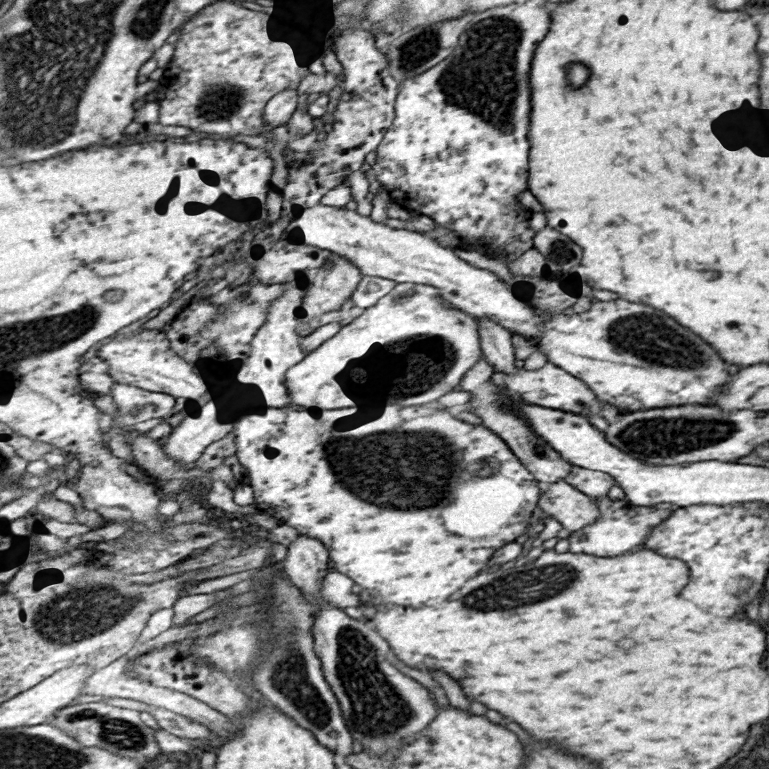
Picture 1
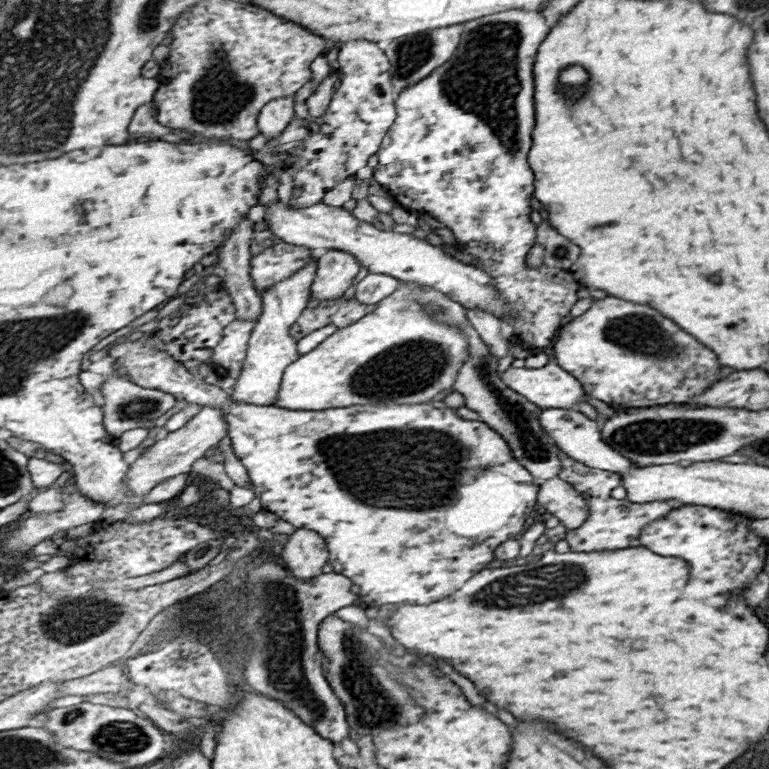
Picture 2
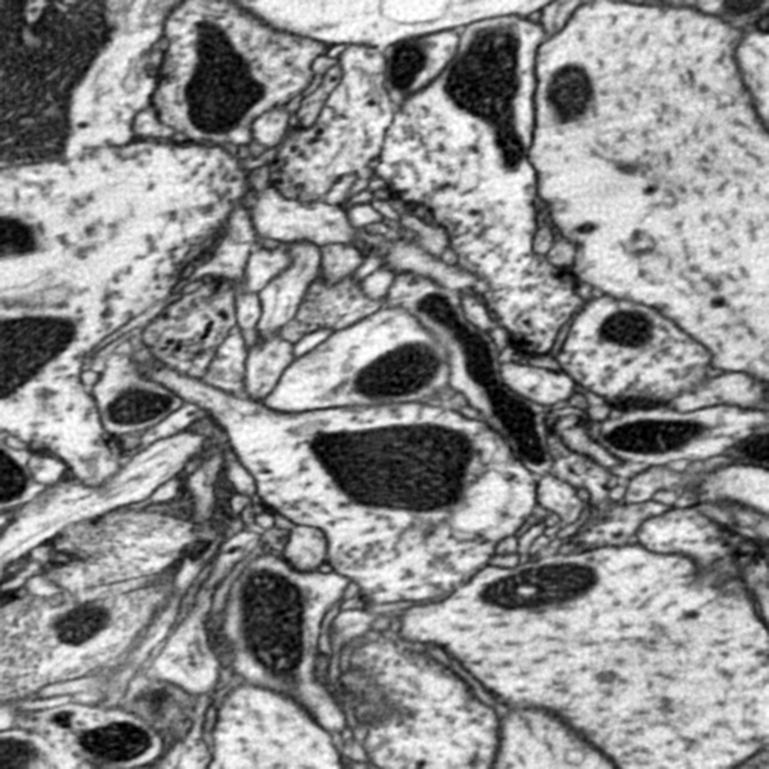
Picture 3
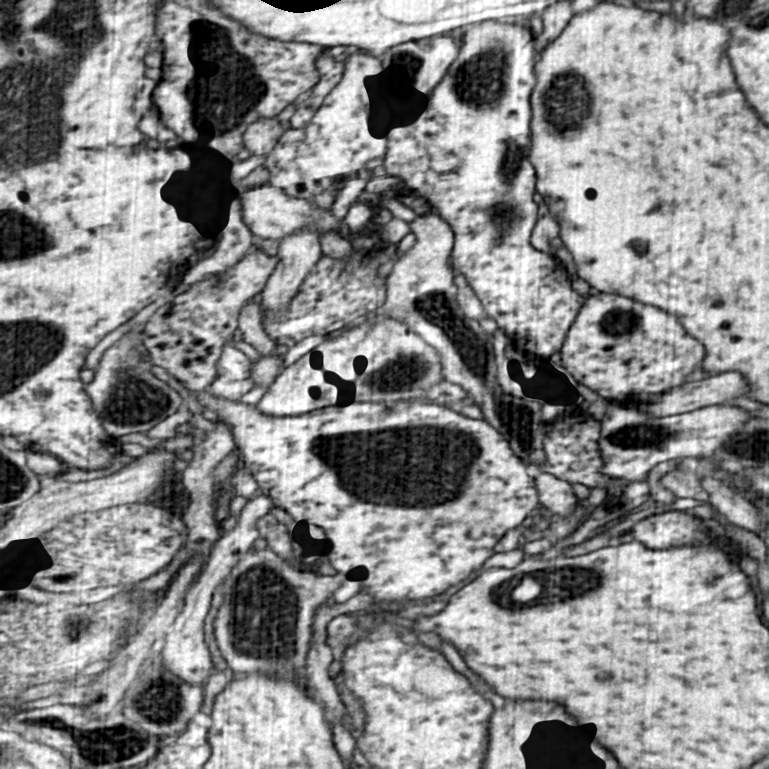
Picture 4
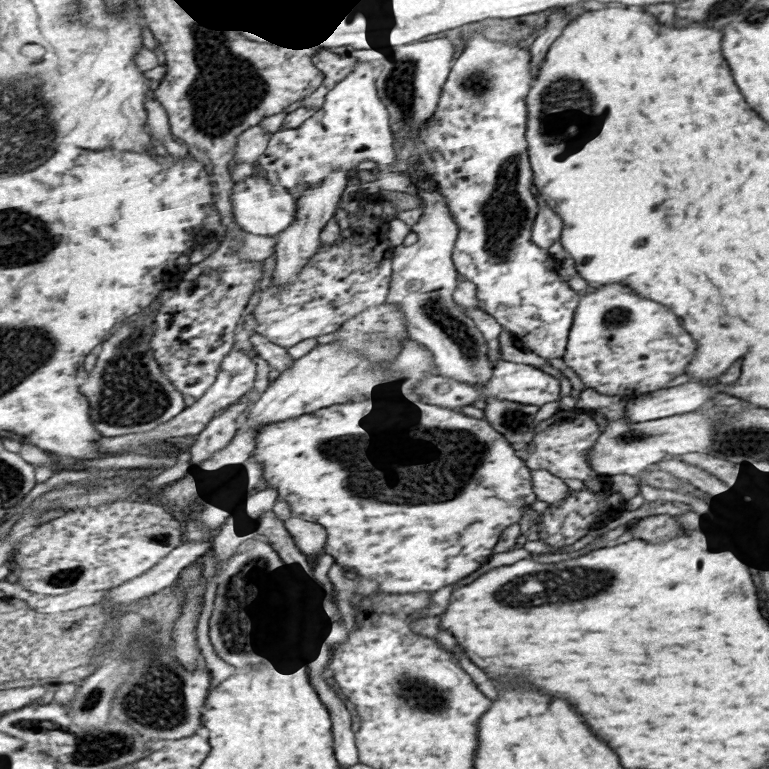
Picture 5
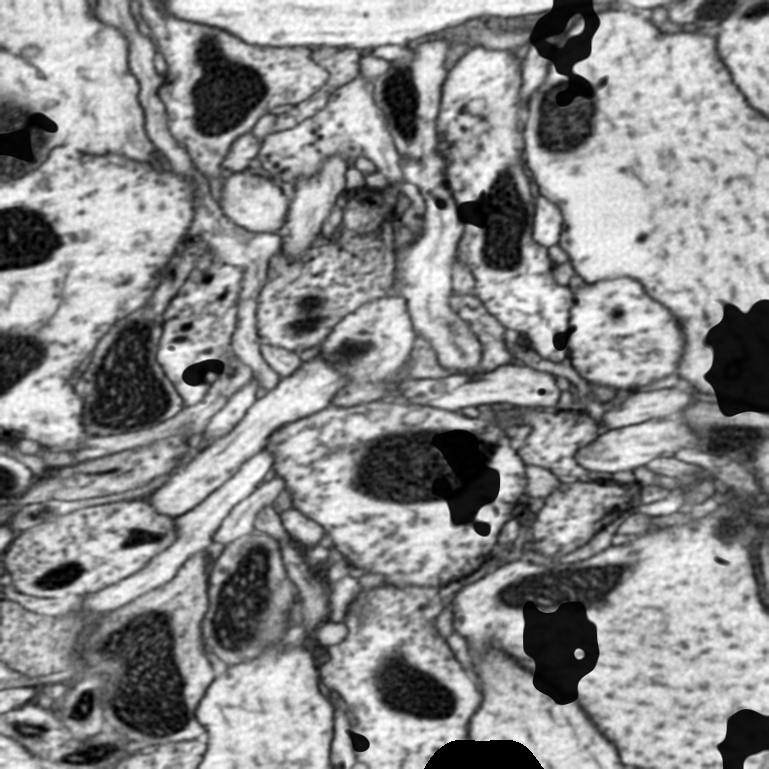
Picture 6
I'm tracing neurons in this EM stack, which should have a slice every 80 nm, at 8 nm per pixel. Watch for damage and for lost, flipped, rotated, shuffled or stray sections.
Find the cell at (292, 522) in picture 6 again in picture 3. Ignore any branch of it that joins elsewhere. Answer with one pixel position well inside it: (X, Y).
(308, 550)

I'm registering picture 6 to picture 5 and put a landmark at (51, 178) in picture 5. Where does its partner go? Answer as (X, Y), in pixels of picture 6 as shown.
(51, 178)

